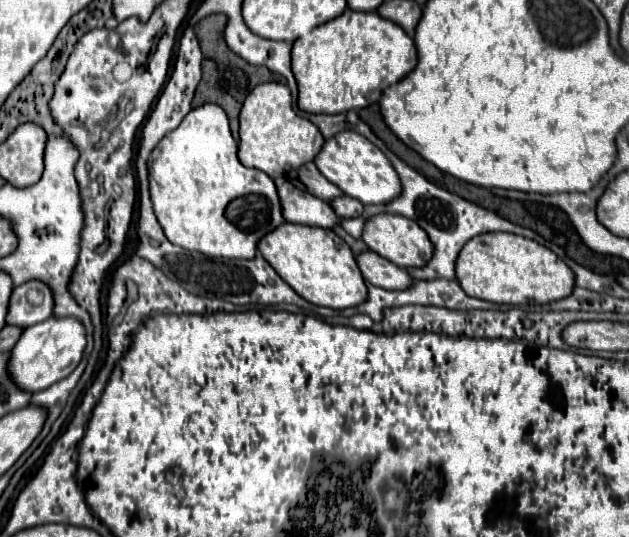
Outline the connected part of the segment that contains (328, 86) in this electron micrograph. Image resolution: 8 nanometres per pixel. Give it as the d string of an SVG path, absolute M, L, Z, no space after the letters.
M348 8L340 20L320 24L320 28L314 28L308 36L300 36L300 40L292 44L292 72L298 84L298 108L314 114L340 114L366 108L368 104L378 102L382 90L406 76L416 62L414 42L400 26L384 20L376 12L356 12Z

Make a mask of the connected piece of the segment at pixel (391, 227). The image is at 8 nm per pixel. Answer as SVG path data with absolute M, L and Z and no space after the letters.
M376 214L372 218L366 220L364 224L364 232L362 232L362 240L364 244L374 250L376 254L384 256L386 260L390 260L396 266L408 268L408 266L422 266L430 260L432 256L432 244L426 236L426 232L412 220L404 218L404 216L392 216L392 214Z

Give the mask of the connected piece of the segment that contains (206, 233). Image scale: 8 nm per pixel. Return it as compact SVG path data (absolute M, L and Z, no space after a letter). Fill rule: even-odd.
M218 104L194 108L178 128L156 144L148 158L148 184L154 214L168 240L206 256L254 258L256 242L282 224L274 182L238 160L228 116ZM230 202L232 216L226 216Z

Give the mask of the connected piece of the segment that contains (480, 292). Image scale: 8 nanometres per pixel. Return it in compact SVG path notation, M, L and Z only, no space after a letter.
M488 232L468 240L456 258L456 280L468 296L494 304L548 304L574 288L572 270L552 250L508 232Z

